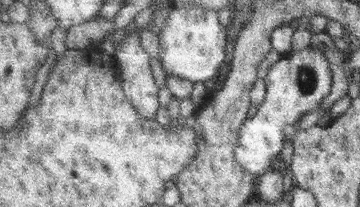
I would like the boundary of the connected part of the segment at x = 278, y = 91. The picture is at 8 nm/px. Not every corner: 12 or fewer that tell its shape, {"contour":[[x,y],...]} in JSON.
{"contour":[[314,46],[269,68],[266,100],[236,159],[257,178],[280,166],[295,124],[331,94]]}

